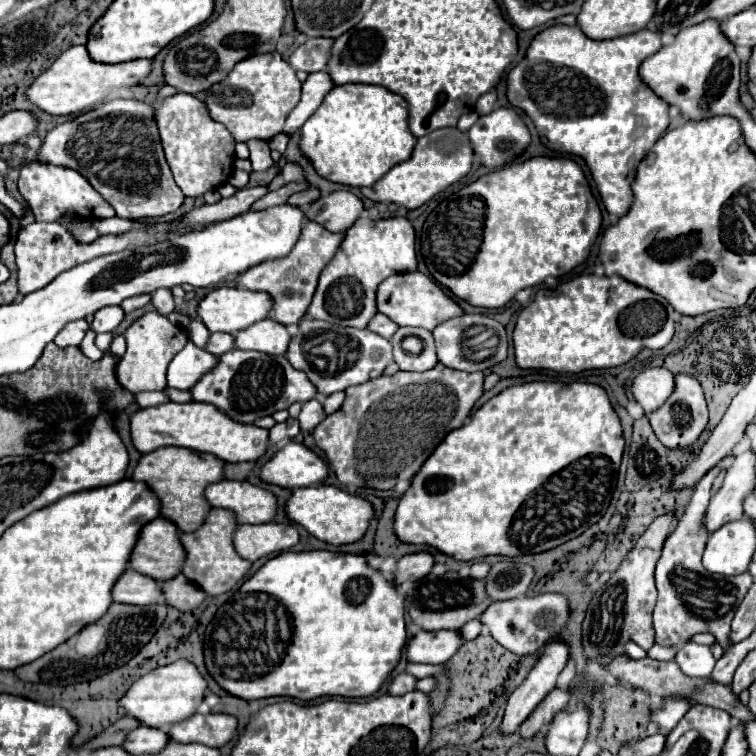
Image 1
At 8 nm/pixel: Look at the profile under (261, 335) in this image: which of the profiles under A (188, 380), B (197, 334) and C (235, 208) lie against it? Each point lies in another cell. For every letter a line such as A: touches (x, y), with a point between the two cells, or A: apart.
A: apart
B: apart
C: apart

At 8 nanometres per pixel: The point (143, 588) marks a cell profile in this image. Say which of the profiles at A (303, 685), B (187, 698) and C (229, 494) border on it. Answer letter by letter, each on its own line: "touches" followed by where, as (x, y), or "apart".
A: apart
B: apart
C: apart

